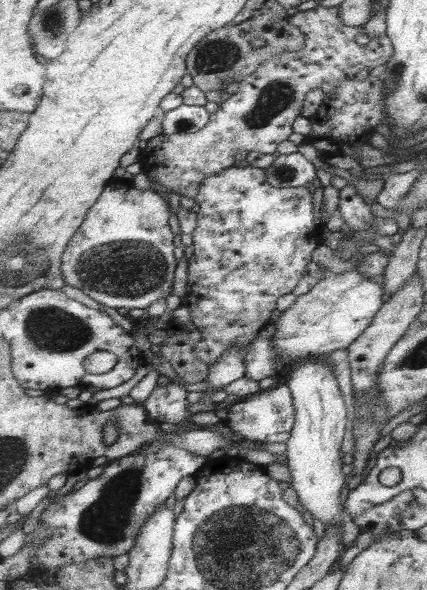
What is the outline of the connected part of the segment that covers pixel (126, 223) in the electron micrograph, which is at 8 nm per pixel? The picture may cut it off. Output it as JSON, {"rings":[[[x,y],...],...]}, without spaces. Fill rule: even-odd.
{"rings":[[[114,177],[104,189],[99,202],[89,211],[86,222],[71,239],[62,258],[62,273],[66,284],[80,288],[103,306],[119,309],[147,309],[151,303],[174,294],[177,259],[175,259],[175,233],[169,227],[171,211],[163,195],[154,190],[139,190],[131,181]]]}

